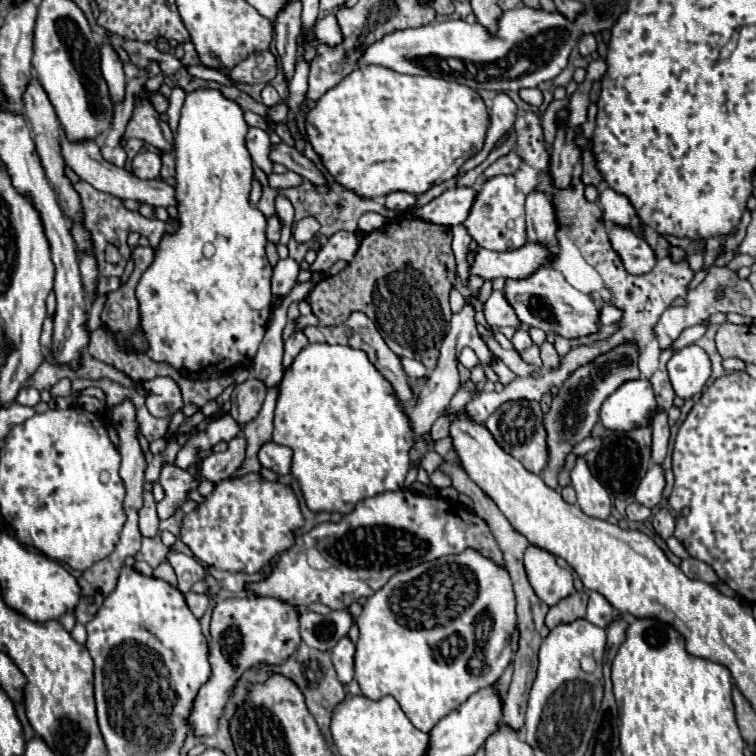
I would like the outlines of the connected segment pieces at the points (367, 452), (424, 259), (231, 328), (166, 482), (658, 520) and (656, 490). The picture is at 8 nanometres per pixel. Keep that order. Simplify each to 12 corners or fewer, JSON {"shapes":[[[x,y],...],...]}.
{"shapes":[[[306,345],[272,439],[308,509],[404,487],[414,441],[366,353]],[[452,229],[368,233],[306,301],[322,327],[366,313],[434,369],[452,319]],[[186,95],[148,357],[248,367],[272,313],[242,109]],[[164,465],[160,485],[164,499],[158,517],[168,519],[198,489],[196,475]],[[668,509],[652,517],[652,525],[662,539],[672,537],[674,517]],[[652,465],[636,487],[636,501],[656,507],[662,499],[664,471]]]}

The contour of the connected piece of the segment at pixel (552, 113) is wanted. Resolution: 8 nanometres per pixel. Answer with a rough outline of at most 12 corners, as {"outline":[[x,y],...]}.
{"outline":[[569,98],[553,100],[541,116],[544,139],[552,144],[556,136],[556,113]]}

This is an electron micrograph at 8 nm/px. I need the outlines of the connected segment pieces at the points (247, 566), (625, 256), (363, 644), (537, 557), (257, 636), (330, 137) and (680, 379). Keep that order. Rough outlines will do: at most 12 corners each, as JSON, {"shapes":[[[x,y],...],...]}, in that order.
{"shapes":[[[216,483],[182,541],[210,567],[258,573],[304,525],[290,487]],[[608,225],[612,249],[632,275],[652,271],[656,257],[632,229]],[[478,549],[392,575],[354,679],[416,729],[488,685],[516,597]],[[530,545],[524,567],[550,607],[574,591],[572,571]],[[232,597],[210,623],[212,677],[190,715],[212,735],[228,691],[300,643],[296,609],[276,597]],[[380,65],[306,111],[336,183],[420,195],[482,149],[474,89]],[[688,345],[668,361],[674,393],[690,399],[710,377],[702,347]]]}

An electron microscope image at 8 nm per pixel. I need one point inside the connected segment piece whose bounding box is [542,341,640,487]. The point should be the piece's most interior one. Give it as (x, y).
(574, 411)

